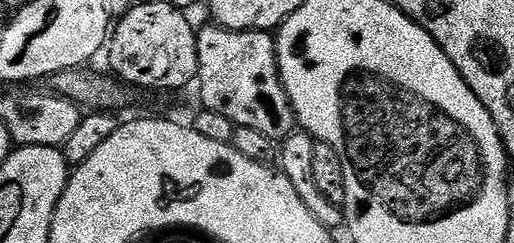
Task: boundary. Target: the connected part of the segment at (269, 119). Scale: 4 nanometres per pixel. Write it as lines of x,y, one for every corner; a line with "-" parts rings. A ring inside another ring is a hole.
218,25
199,27
195,40
197,41
197,61
199,62
199,99
202,110
221,113
229,117
236,127
257,129
257,133
265,133
265,137
282,141
297,130
295,114
291,108
289,97
283,88
279,76
279,57
275,54
274,34
265,31
226,31

